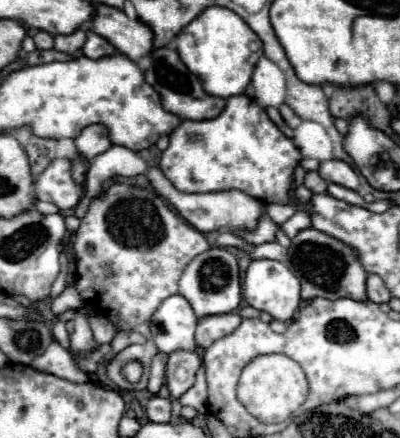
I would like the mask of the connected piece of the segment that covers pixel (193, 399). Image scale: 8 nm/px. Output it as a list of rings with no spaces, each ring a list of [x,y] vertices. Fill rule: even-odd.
[[[201,365],[194,385],[180,397],[182,406],[191,406],[201,414],[208,414],[207,383],[204,365]]]

